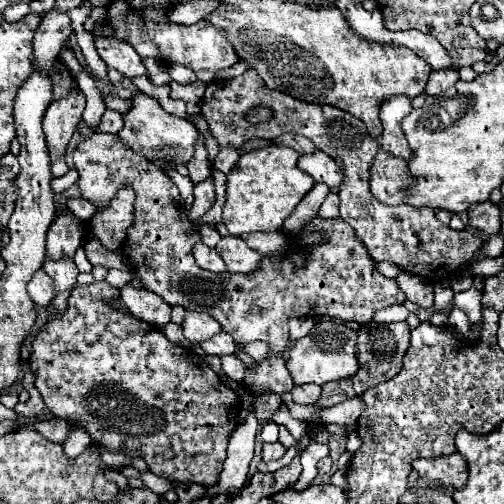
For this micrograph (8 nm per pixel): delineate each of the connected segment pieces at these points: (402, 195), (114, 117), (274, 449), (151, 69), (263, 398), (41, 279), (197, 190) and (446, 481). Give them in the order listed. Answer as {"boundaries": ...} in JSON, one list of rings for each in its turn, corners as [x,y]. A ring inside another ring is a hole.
{"boundaries":[[[[384,150],[378,152],[370,174],[372,194],[386,206],[400,206],[408,196],[408,186],[414,186],[414,176],[410,176],[408,164],[388,156]]],[[[106,110],[102,116],[100,126],[96,128],[98,132],[110,132],[110,134],[118,134],[124,126],[124,114],[116,112],[116,110]]],[[[264,442],[262,444],[262,458],[264,462],[270,462],[270,460],[280,460],[284,456],[286,448],[282,442]]],[[[144,58],[144,66],[148,70],[148,78],[154,86],[164,86],[164,84],[170,84],[172,78],[168,74],[168,68],[160,62],[160,60],[154,60],[154,58]]],[[[260,394],[260,396],[254,396],[254,398],[256,398],[256,418],[260,422],[272,420],[272,414],[280,406],[278,394]]],[[[42,268],[34,272],[34,276],[32,276],[32,280],[28,282],[26,290],[28,290],[30,298],[32,298],[38,306],[48,306],[50,300],[52,300],[52,296],[56,294],[54,288],[52,288],[52,280],[48,278],[48,274],[46,274]]],[[[206,178],[194,184],[194,204],[186,212],[188,220],[194,224],[200,224],[202,216],[212,208],[212,204],[214,204],[214,182],[212,178]]],[[[450,454],[442,458],[418,458],[414,460],[414,470],[428,482],[430,488],[454,494],[466,484],[466,464],[460,454]]]]}

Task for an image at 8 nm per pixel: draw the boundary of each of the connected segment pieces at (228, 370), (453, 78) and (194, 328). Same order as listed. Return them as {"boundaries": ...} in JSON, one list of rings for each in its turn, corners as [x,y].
{"boundaries":[[[[228,354],[228,356],[222,356],[222,370],[228,378],[232,378],[236,382],[242,382],[242,378],[246,374],[246,364],[238,356]]],[[[444,68],[444,70],[434,70],[428,86],[426,86],[426,94],[442,94],[448,88],[452,88],[458,82],[458,70],[452,68]]],[[[186,310],[184,314],[184,322],[182,322],[182,330],[184,336],[190,342],[204,342],[208,340],[208,336],[214,336],[216,332],[220,332],[220,324],[216,324],[216,320],[212,320],[212,316],[208,316],[206,312],[192,312]]]]}

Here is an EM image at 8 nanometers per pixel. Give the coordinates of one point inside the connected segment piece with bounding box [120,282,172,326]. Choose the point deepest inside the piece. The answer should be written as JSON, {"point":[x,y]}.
{"point":[141,302]}

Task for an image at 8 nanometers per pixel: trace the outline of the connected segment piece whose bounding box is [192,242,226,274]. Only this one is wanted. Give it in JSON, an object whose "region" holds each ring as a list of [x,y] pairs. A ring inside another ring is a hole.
{"region":[[[204,242],[194,244],[192,252],[194,252],[194,258],[196,258],[196,262],[198,262],[198,266],[200,266],[200,268],[210,270],[210,272],[216,272],[216,274],[220,274],[220,272],[224,272],[224,270],[226,270],[224,260],[220,260],[218,252],[216,252],[214,248],[206,246]]]}

